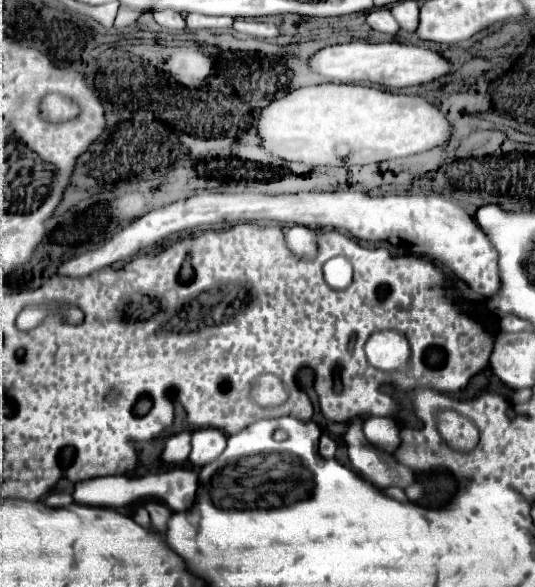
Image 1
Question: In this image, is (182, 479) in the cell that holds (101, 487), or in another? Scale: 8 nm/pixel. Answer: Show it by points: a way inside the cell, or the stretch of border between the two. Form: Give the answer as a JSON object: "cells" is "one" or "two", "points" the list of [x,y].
{"cells":"one","points":[[164,478]]}

